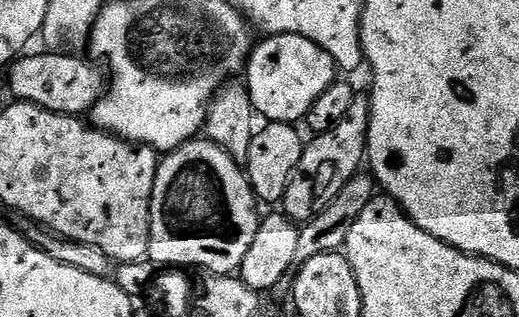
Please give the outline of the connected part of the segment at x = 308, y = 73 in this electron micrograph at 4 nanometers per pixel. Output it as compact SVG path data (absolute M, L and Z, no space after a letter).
M271 34L263 37L264 41L257 43L248 56L246 65L246 87L248 90L250 102L257 117L274 124L299 125L307 117L310 106L318 102L318 97L326 94L332 84L337 83L338 69L336 63L322 46L314 46L310 38L302 38L298 34L282 34L273 36Z

